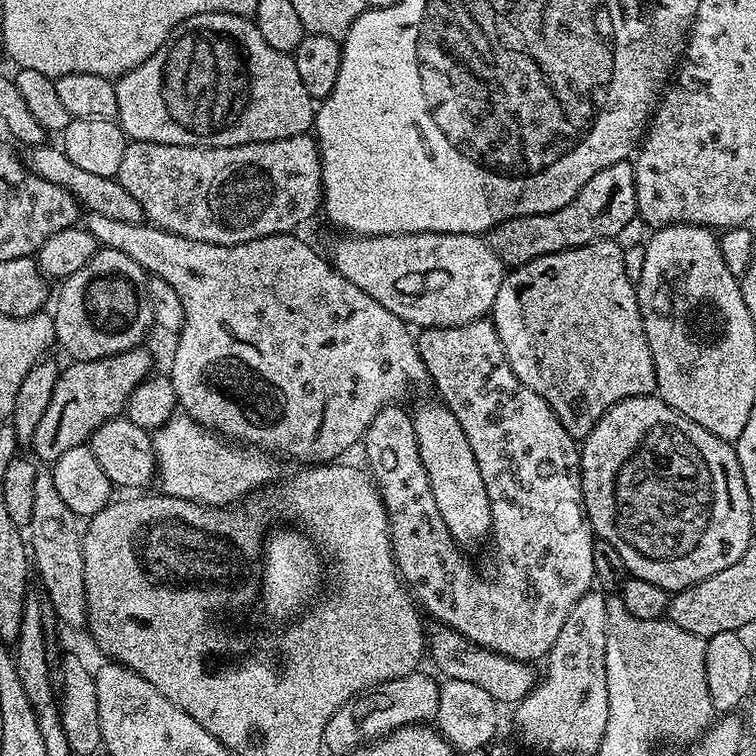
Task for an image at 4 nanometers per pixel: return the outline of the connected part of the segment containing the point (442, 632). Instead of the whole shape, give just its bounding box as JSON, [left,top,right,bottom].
[428,626,537,706]

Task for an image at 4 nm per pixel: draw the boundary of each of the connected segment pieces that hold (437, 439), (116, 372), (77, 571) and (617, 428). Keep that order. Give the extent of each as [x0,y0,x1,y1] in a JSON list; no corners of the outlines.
[[411,402,492,546],[31,346,153,462],[30,466,88,629],[579,395,754,594]]

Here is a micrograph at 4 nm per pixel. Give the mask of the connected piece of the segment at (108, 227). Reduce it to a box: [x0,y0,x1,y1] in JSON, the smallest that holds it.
[86,212,429,465]

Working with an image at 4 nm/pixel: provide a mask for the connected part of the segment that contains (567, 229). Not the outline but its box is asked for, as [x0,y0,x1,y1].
[486,160,637,266]

